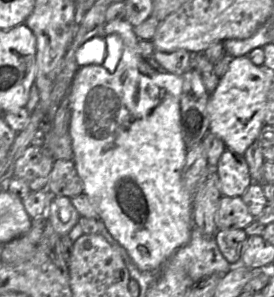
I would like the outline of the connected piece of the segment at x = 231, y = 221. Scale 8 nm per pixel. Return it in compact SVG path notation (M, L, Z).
M222 196L215 213L218 230L244 229L255 221L241 197Z

